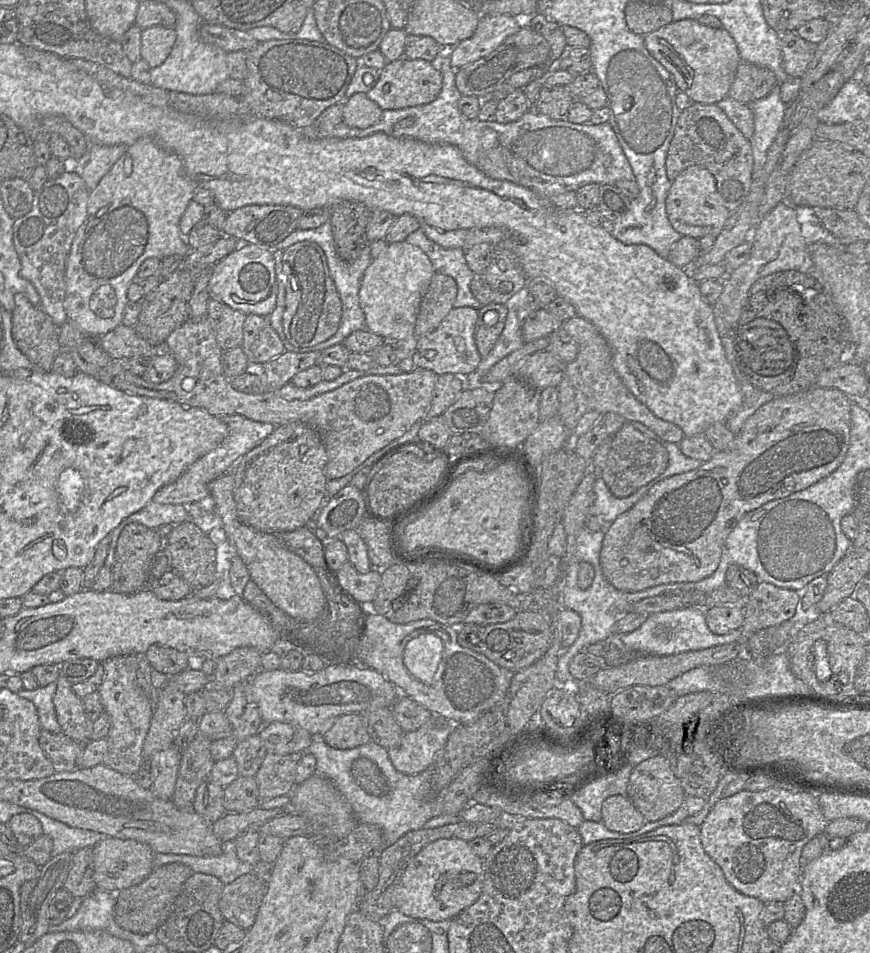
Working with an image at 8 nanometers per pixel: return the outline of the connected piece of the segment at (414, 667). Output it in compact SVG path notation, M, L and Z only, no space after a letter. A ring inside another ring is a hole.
M423 633L410 640L404 649L403 662L409 673L420 682L431 685L443 654L442 640Z

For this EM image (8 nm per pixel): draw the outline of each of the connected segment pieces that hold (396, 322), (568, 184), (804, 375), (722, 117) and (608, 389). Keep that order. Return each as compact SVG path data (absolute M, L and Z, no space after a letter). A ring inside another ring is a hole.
M405 240L387 243L366 268L360 284L359 302L366 328L385 340L413 337L420 304L434 273L430 259L418 246Z
M442 47L437 65L442 73L441 92L432 102L402 109L382 110L382 118L367 128L349 127L340 123L330 130L318 129L314 124L301 127L302 134L312 140L320 138L362 138L383 132L393 137L409 137L426 143L450 144L458 147L467 162L485 175L507 180L526 187L542 198L596 183L615 185L620 180L634 180L631 165L625 156L617 136L610 125L577 124L568 120L552 119L549 116L528 110L518 120L508 123L468 119L458 108L461 94L455 84L456 70L451 66L451 49ZM414 117L412 126L396 129L395 124L405 118Z
M787 270L760 278L750 288L735 351L740 369L755 387L783 397L814 387L822 371L839 364L850 342L848 323L823 285L811 275Z
M694 102L680 111L665 160L667 178L672 182L687 167L704 166L715 178L724 207L734 212L745 200L751 183L753 154L747 139L716 104Z
M576 315L564 321L561 330L570 335L579 347L576 359L566 365L564 376L558 386L558 416L569 433L569 443L578 421L589 411L597 411L600 414L617 413L624 417L627 422L644 424L664 441L677 444L682 441L685 436L682 429L655 416L620 379L612 365L611 349L596 326L585 318Z

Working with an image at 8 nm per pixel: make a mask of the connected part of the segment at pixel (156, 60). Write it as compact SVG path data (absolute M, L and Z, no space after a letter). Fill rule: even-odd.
M153 26L142 30L141 59L151 68L160 66L170 55L176 39L175 28Z

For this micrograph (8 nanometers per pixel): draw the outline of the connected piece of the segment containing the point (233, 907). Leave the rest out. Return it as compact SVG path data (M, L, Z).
M254 873L244 874L224 885L219 909L226 921L244 930L250 929L266 891L266 879Z

